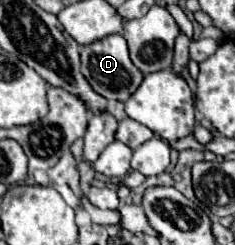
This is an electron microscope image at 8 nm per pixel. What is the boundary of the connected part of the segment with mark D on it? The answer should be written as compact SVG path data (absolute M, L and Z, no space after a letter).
M107 35L99 41L81 47L81 73L95 93L103 95L107 101L127 101L143 81L141 71L133 67L123 35Z

